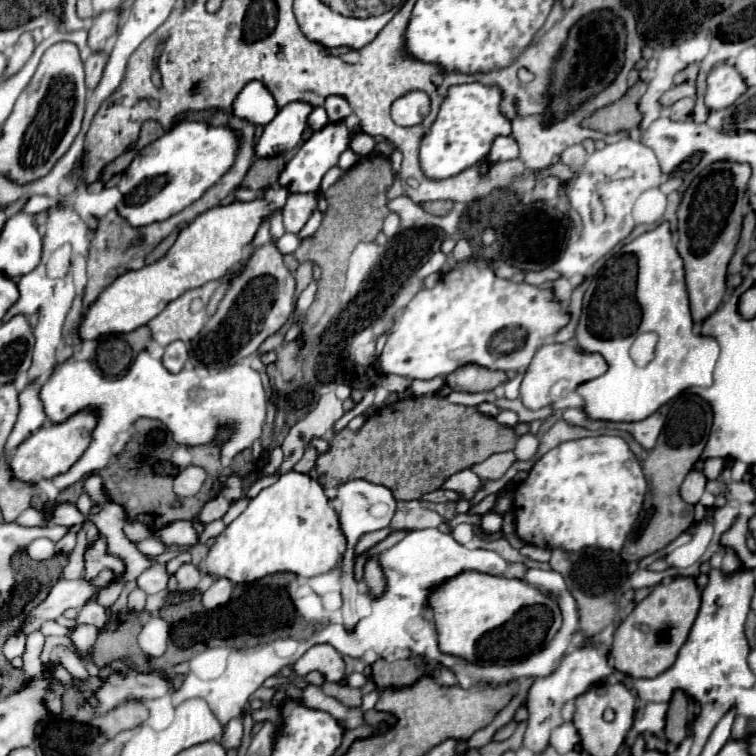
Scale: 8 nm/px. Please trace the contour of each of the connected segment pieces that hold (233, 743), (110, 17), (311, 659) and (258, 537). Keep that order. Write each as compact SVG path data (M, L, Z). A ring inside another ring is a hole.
M234 718L234 720L230 720L230 724L224 726L224 734L222 734L220 744L222 744L226 750L230 750L230 748L240 748L242 734L244 734L244 730L242 730L242 720L240 720L240 718Z
M108 10L102 12L94 18L94 24L88 32L88 44L94 52L104 50L104 44L108 40L108 36L116 36L120 30L120 22L122 22L122 14L118 10Z
M316 644L294 664L294 672L300 676L306 676L312 670L322 672L330 682L340 682L344 678L344 660L334 646Z
M286 472L278 482L252 498L248 508L216 536L216 542L210 546L208 556L200 562L198 568L202 574L212 574L216 580L226 578L232 584L250 584L276 572L294 572L296 576L310 578L332 570L342 560L344 550L346 540L338 524L338 514L332 510L322 486L308 474Z

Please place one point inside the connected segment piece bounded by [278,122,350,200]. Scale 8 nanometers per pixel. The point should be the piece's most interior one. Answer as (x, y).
(303, 173)

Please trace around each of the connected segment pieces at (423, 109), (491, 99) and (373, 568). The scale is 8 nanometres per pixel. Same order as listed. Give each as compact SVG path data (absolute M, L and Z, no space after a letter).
M408 92L406 96L400 96L392 108L392 120L398 126L414 126L424 120L424 116L430 112L430 98L426 92Z
M480 82L450 86L440 104L440 112L434 124L424 132L420 140L420 168L426 178L444 180L458 176L460 172L480 164L490 156L490 148L496 136L510 136L510 120L500 112L502 90L498 86L486 86Z
M376 558L366 562L366 574L364 574L364 582L368 584L370 588L370 594L372 596L380 596L384 592L384 576L382 576L382 570L378 568L378 562Z

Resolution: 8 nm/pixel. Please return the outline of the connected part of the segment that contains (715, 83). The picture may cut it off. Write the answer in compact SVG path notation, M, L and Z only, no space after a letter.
M718 64L712 68L710 76L706 78L706 96L704 104L708 110L722 110L732 106L738 96L746 92L746 82L738 74L734 66L728 64Z

